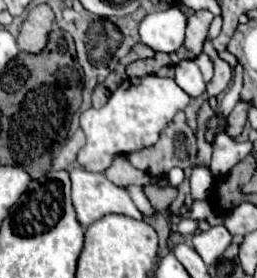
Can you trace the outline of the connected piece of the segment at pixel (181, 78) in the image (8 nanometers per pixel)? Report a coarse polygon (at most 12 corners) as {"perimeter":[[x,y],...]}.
{"perimeter":[[193,60],[175,64],[175,82],[193,98],[205,92]]}

